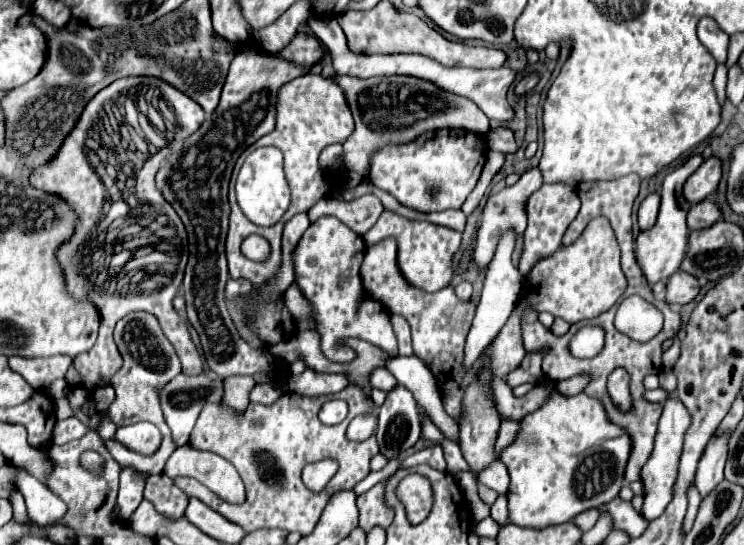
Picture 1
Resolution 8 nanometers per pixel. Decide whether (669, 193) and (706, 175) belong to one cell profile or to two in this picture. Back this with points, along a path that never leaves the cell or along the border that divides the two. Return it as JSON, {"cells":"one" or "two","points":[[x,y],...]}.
{"cells":"two","points":[[681,197],[686,181],[698,170],[698,167],[702,165],[705,159]]}

